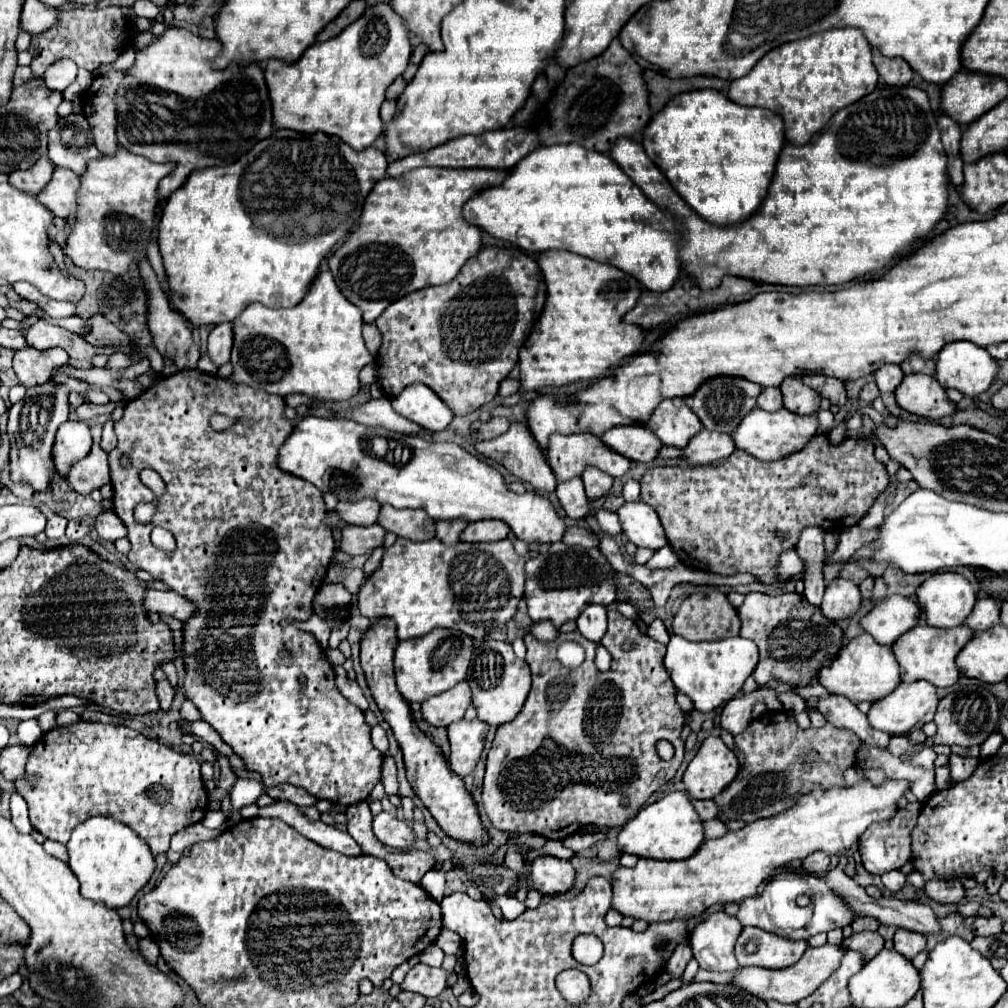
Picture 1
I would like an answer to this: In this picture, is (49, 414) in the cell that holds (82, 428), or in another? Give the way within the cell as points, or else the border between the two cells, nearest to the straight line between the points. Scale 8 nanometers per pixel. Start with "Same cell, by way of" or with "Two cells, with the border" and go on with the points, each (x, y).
Two cells, with the border (54, 475), (52, 455), (53, 442), (57, 430), (59, 429), (59, 426), (68, 421)

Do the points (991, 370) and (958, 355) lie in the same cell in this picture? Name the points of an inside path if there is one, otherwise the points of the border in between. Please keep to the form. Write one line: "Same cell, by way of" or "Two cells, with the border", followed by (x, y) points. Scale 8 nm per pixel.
Same cell, by way of (979, 372)

